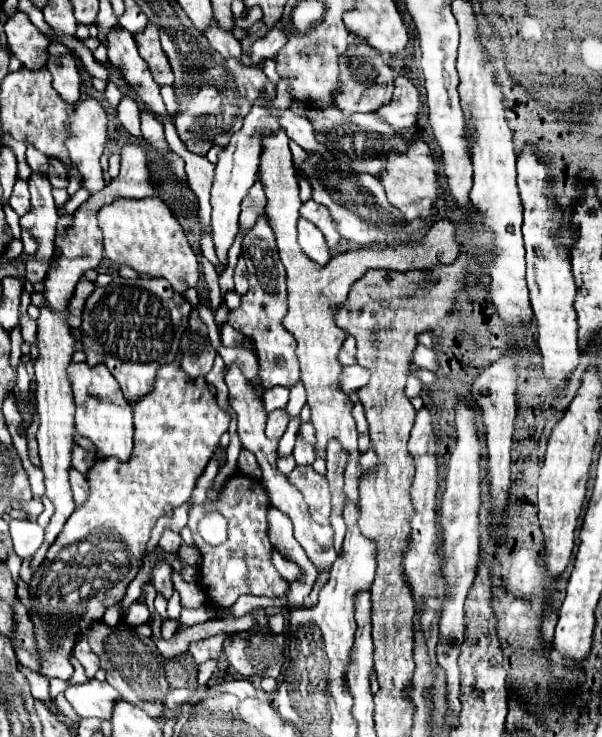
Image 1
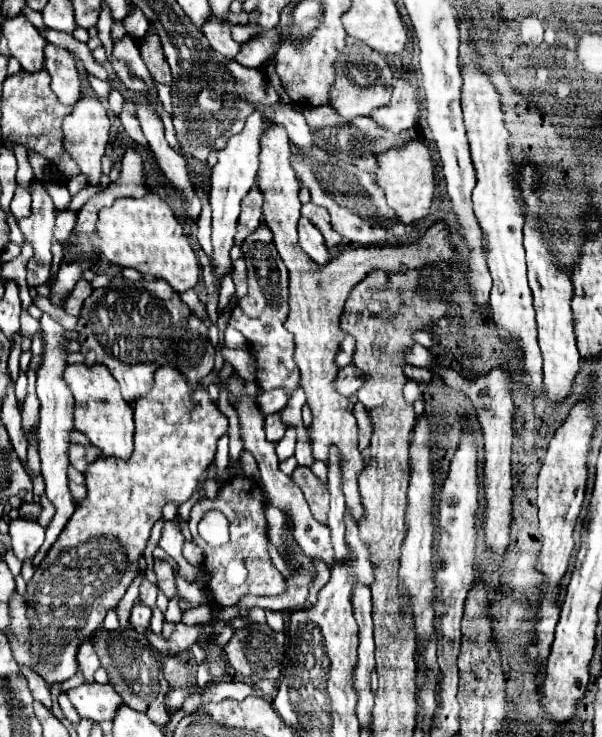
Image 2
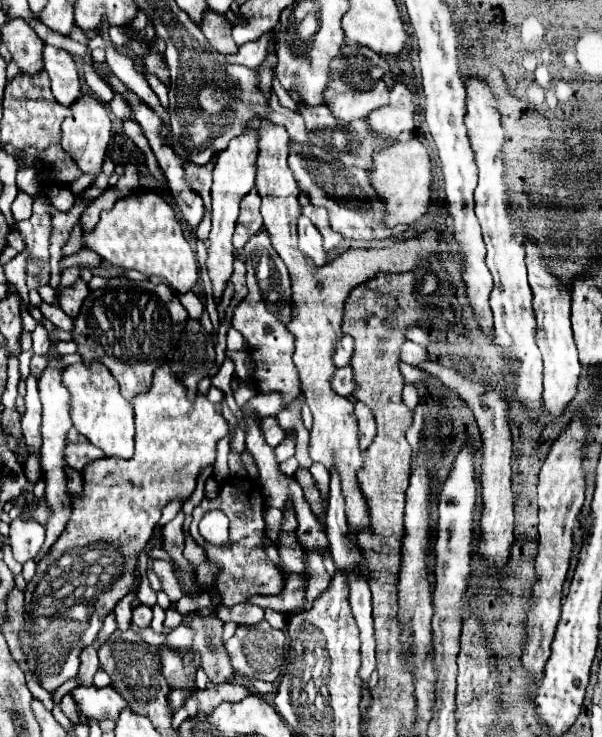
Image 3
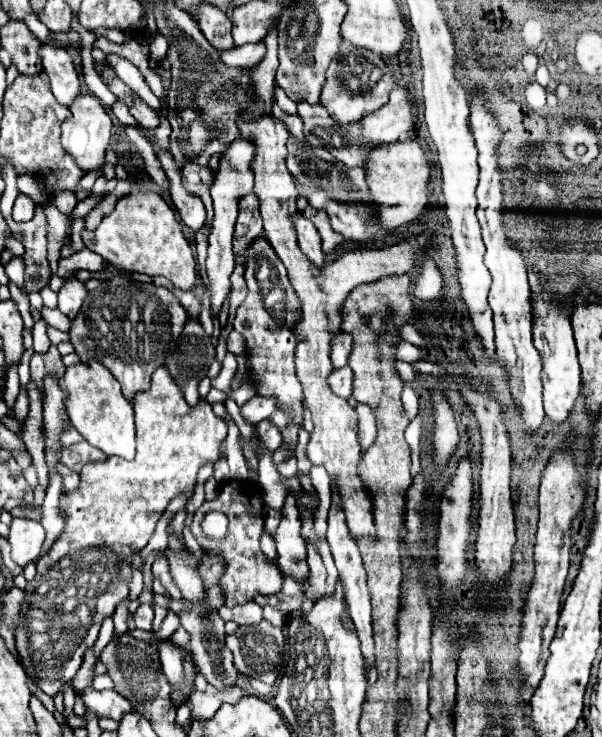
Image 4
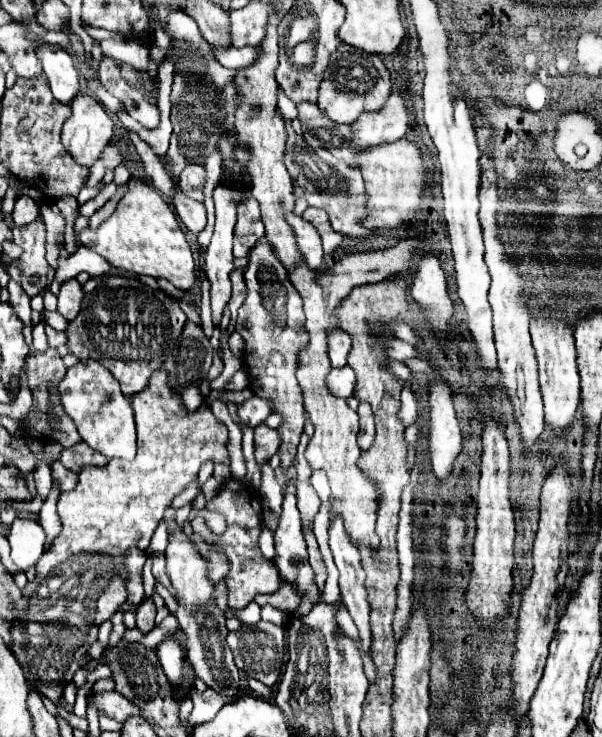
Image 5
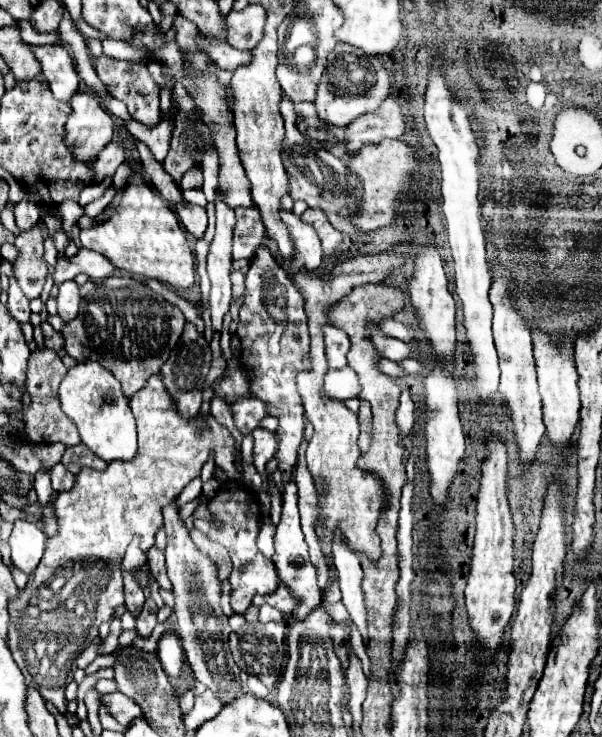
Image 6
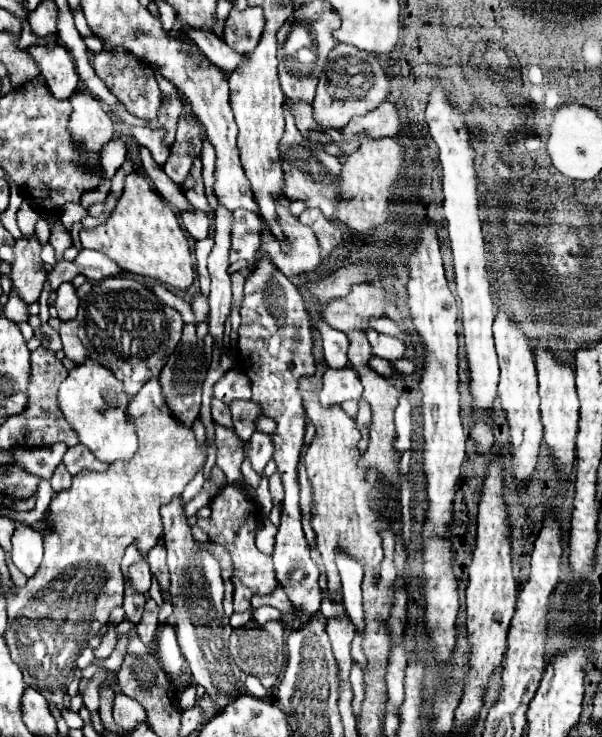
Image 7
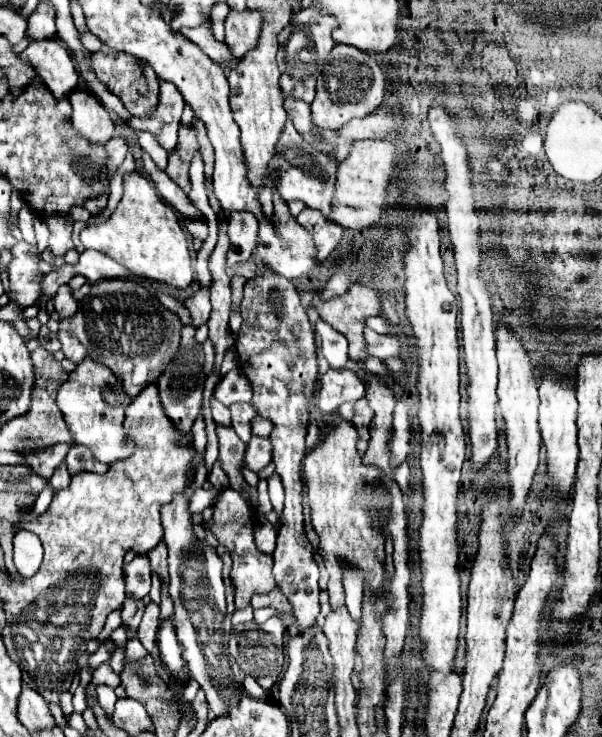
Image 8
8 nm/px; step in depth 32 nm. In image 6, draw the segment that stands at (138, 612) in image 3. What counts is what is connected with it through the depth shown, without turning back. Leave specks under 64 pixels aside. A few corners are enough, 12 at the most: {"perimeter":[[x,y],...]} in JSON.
{"perimeter":[[154,600],[144,602],[138,618],[136,632],[142,638],[150,636],[156,626]]}

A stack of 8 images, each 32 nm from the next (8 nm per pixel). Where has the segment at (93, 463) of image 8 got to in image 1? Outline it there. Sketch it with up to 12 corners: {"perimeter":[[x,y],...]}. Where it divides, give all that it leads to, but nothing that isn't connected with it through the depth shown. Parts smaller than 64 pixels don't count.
{"perimeter":[[75,445],[72,466],[80,474],[88,474],[92,462],[86,450]]}

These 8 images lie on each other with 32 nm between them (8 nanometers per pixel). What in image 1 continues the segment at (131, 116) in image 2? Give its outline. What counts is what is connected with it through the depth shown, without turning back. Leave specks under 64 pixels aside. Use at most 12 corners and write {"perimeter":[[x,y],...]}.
{"perimeter":[[122,96],[118,118],[136,138],[140,134],[140,106],[134,98]]}

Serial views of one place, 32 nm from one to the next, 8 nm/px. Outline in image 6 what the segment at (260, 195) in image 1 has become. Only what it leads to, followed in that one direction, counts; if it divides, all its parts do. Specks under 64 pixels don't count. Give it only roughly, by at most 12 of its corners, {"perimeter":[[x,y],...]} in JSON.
{"perimeter":[[254,206],[236,208],[234,258],[252,258],[266,236]]}

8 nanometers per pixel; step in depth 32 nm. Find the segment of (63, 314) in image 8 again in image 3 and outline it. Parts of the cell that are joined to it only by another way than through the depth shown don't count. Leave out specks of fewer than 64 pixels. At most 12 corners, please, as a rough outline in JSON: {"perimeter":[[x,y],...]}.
{"perimeter":[[76,280],[60,308],[68,316],[78,316],[82,302],[90,294],[84,280]]}

